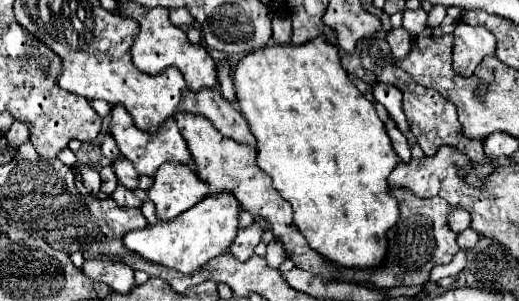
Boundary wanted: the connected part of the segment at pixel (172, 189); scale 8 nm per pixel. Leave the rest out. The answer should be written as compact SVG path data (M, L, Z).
M163 163L155 173L153 187L149 189L149 197L157 207L159 221L177 217L209 193L209 185L183 163Z

